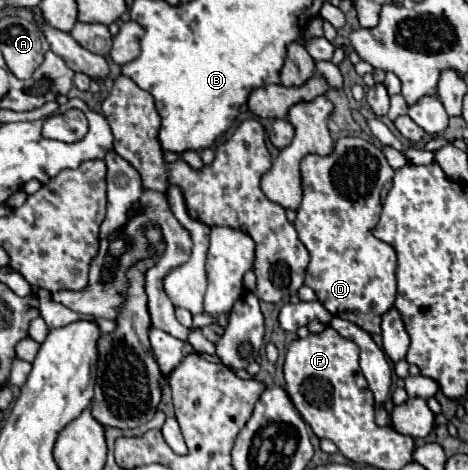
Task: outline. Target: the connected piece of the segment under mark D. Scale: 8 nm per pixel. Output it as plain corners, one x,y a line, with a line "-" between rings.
342,137
336,141
336,147
330,155
322,157
322,155
306,155
300,163
300,171
302,171
302,187
304,187
304,199
300,203
300,207
296,209
296,221
294,221
294,227
298,231
298,239
306,245
306,249
310,251
310,265
306,269
306,285
314,289
318,301
334,315
334,317
340,317
340,319
346,319
346,321
352,321
356,323
360,329
368,331
368,333
380,333
380,323
382,323
382,317
392,309
394,305
394,297
396,297
396,253
390,245
382,243
380,239
376,239
372,235
372,227
378,223
378,217
380,217
380,211
382,211
382,199
386,197
386,193
390,191
392,187
392,177
394,177
394,169
388,165
384,153
380,149
376,149
372,143
360,139
360,137

